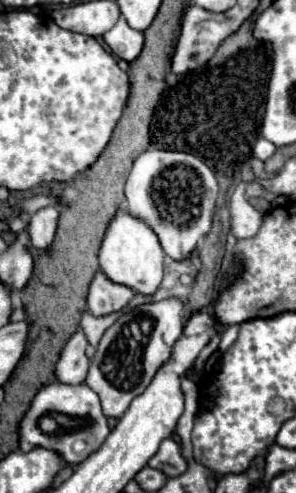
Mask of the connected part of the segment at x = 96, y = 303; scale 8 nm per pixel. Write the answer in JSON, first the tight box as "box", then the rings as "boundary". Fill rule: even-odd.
{"box":[87,271,135,315],"boundary":[[[97,271],[87,297],[87,307],[93,315],[107,315],[113,311],[121,311],[131,299],[135,291],[127,285],[113,283],[103,271]]]}

